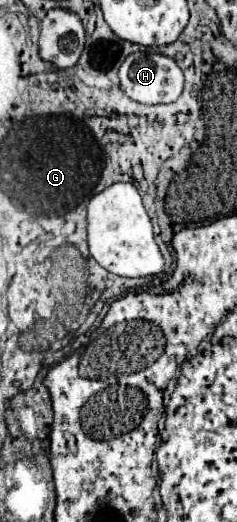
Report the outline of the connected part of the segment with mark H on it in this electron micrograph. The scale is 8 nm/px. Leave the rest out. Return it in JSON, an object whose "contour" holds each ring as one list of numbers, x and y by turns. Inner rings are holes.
{"contour":[[138,51,126,57,124,65,120,67,120,87,122,91,138,103,144,105,160,105,160,103,172,103,180,97,184,85,184,75,174,59,152,53,152,51]]}

